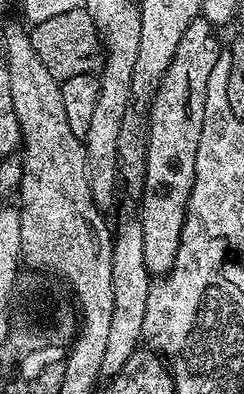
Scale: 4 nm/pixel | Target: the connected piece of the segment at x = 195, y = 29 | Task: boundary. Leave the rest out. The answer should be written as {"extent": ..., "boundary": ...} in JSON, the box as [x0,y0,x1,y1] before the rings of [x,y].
{"extent":[137,19,221,278],"boundary":[[[205,19],[189,22],[185,34],[181,34],[181,42],[177,50],[173,50],[173,60],[169,62],[169,70],[161,78],[158,90],[151,98],[149,119],[147,123],[147,161],[145,174],[141,181],[139,209],[137,215],[141,222],[141,238],[145,238],[145,266],[152,277],[162,278],[171,271],[177,258],[177,246],[181,238],[181,230],[185,222],[185,210],[189,202],[189,194],[193,190],[193,178],[197,168],[197,146],[201,142],[201,122],[205,122],[205,86],[209,86],[209,73],[217,62],[217,54],[221,44],[215,37],[216,29]]]}

